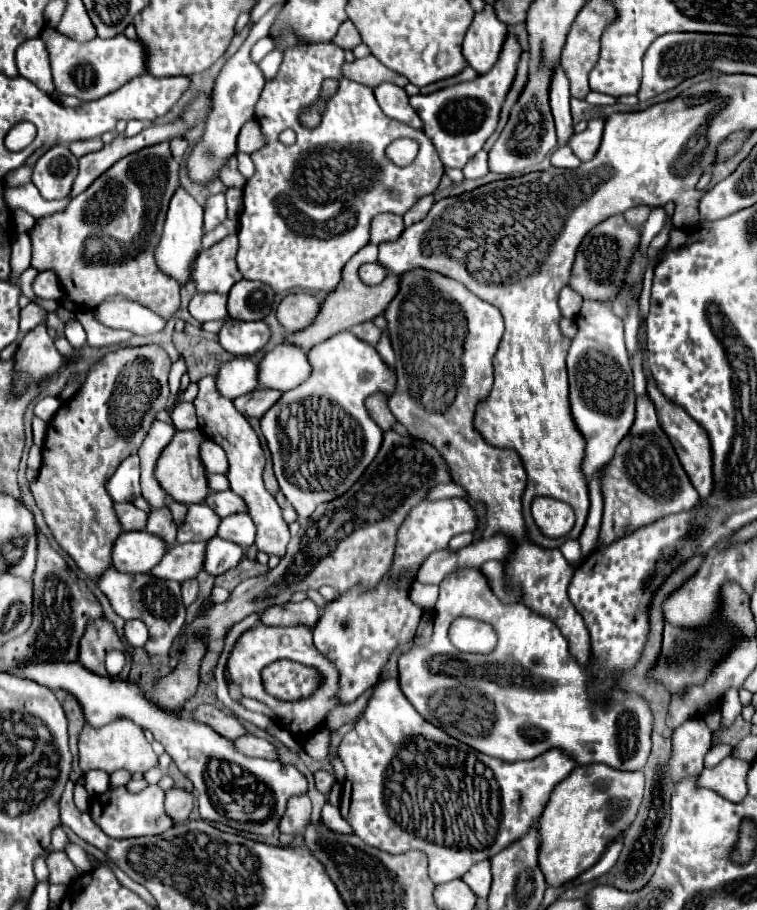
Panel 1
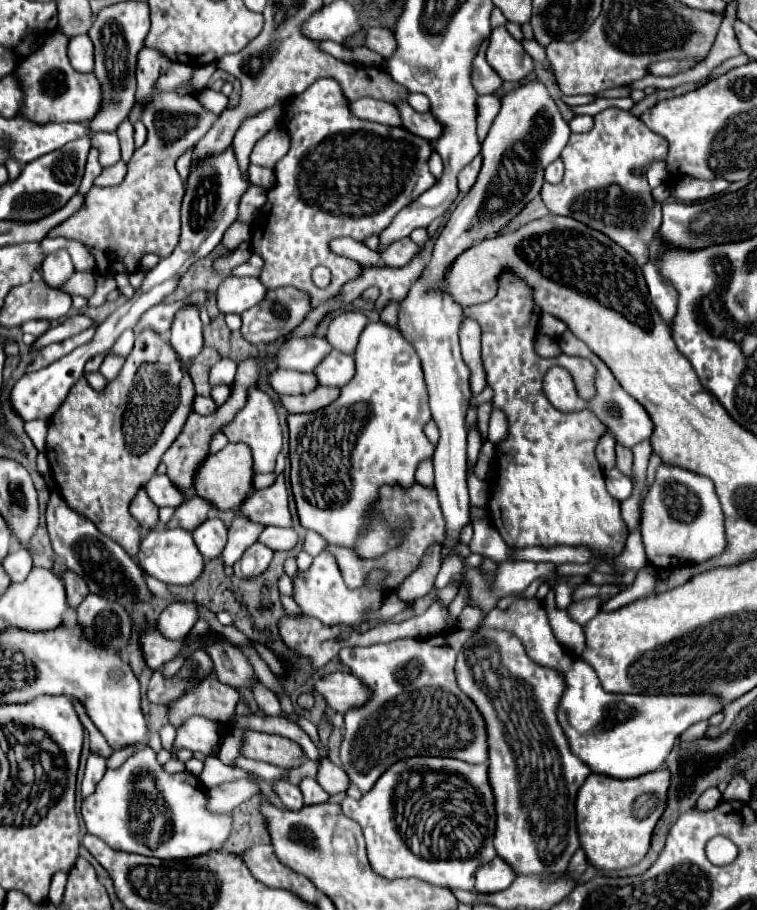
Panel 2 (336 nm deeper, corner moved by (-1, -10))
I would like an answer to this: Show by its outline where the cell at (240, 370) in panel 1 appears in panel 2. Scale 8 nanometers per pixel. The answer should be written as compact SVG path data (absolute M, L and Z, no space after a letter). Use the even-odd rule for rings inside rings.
M277 370L271 374L269 384L275 392L283 394L307 394L319 386L315 380L315 374L303 374L303 372L291 372L291 370Z

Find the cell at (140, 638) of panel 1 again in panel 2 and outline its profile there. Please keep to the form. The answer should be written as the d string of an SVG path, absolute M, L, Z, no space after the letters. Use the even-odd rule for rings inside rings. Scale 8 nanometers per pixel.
M171 602L159 616L157 624L159 630L169 636L169 638L183 638L191 632L191 628L195 626L195 622L199 620L199 610L197 610L197 602Z

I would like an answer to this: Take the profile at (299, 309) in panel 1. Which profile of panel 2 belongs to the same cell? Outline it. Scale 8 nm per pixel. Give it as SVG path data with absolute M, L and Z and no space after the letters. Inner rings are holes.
M359 310L341 312L337 318L333 318L327 332L327 340L335 350L353 354L365 326L367 326L367 316L363 312Z

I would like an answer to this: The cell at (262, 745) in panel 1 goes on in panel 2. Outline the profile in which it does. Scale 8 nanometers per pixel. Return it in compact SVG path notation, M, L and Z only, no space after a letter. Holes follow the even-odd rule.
M321 760L321 766L317 770L317 782L323 786L325 792L329 794L339 794L347 792L349 788L349 776L343 772L343 768L331 764L331 760Z

